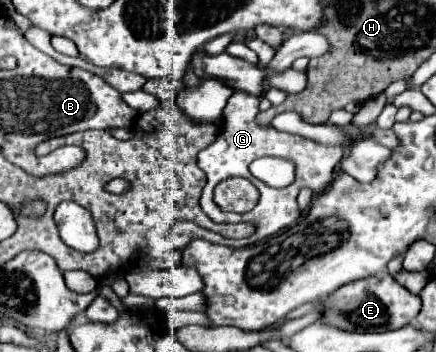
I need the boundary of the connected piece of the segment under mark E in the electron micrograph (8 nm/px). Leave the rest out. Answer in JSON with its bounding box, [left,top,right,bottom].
[323,276,419,332]

